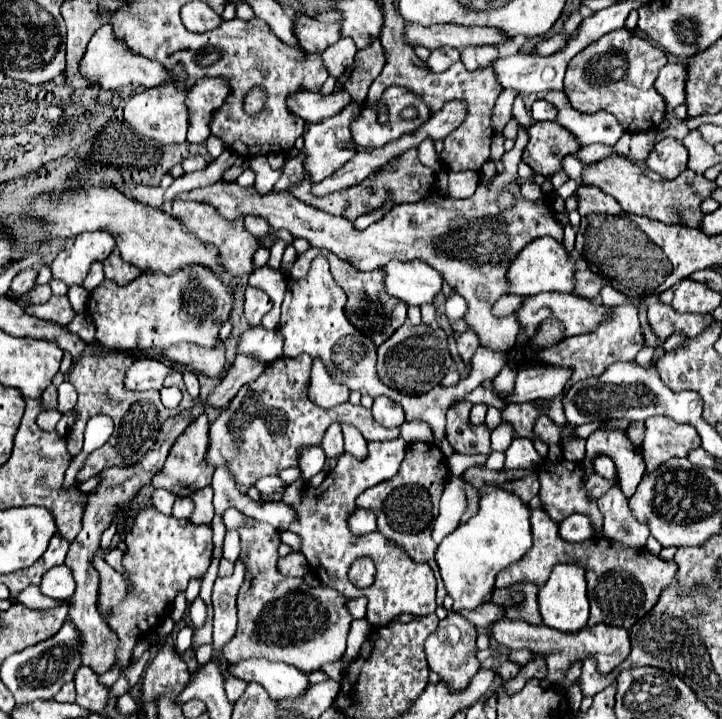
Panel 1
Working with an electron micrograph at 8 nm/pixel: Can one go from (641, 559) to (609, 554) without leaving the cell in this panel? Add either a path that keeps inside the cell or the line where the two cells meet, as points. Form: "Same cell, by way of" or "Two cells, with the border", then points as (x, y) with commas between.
Same cell, by way of (621, 565)

